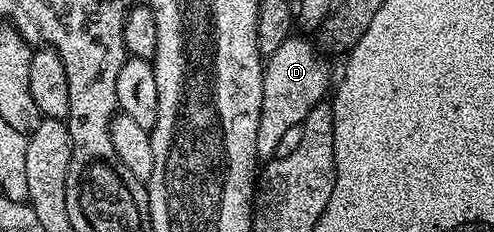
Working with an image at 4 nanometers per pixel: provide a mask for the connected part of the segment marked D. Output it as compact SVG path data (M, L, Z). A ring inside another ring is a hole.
M292 37L281 45L281 49L266 56L261 121L257 125L257 156L260 160L270 160L277 149L277 141L281 141L281 136L288 129L303 124L307 114L328 98L333 75L331 79L331 71L327 68L326 61L322 59L324 56L320 54L312 40L311 43L307 39Z

